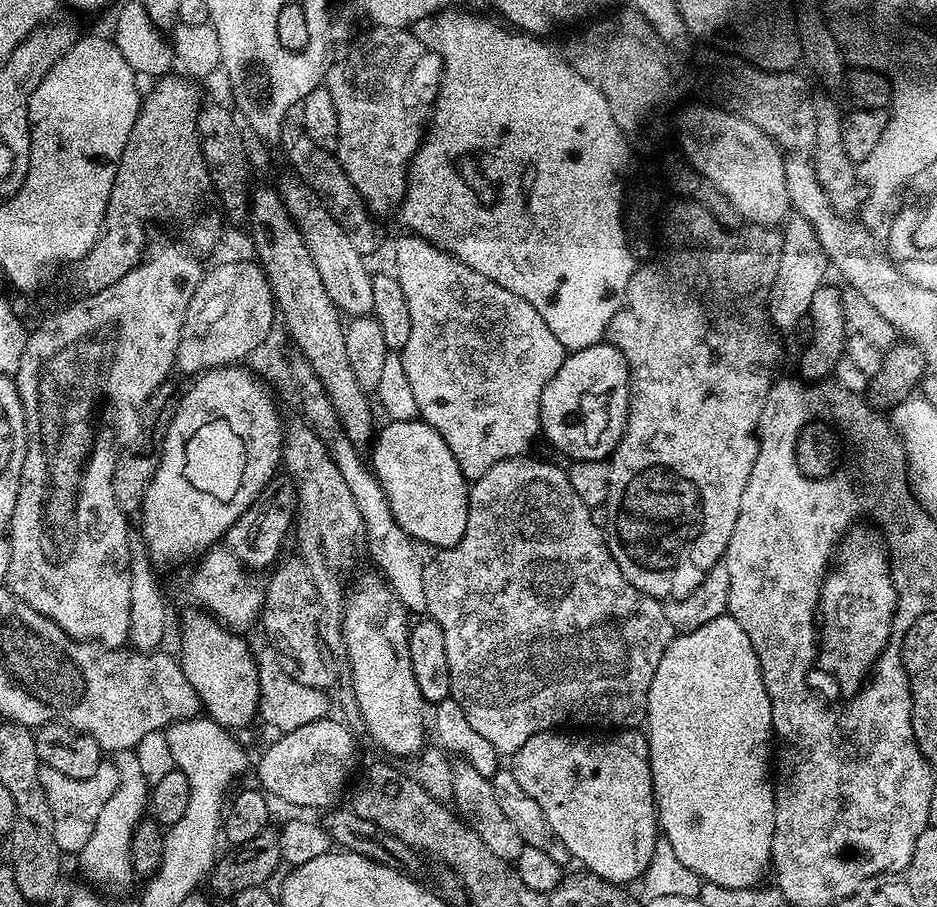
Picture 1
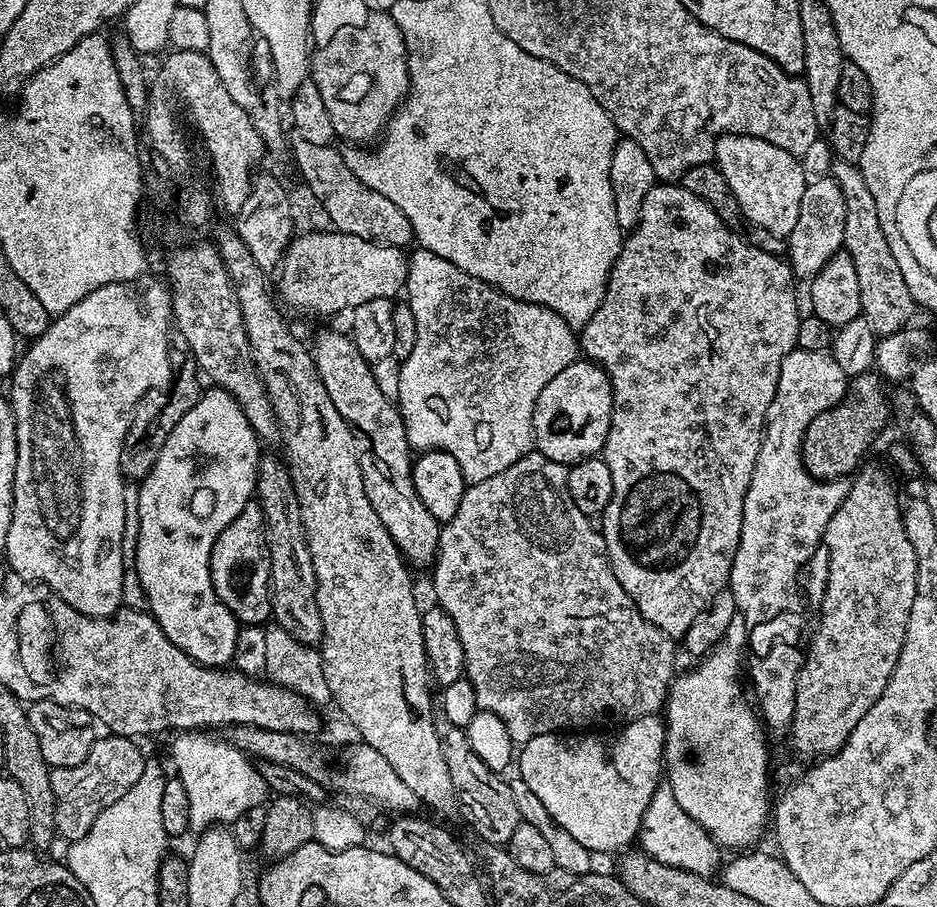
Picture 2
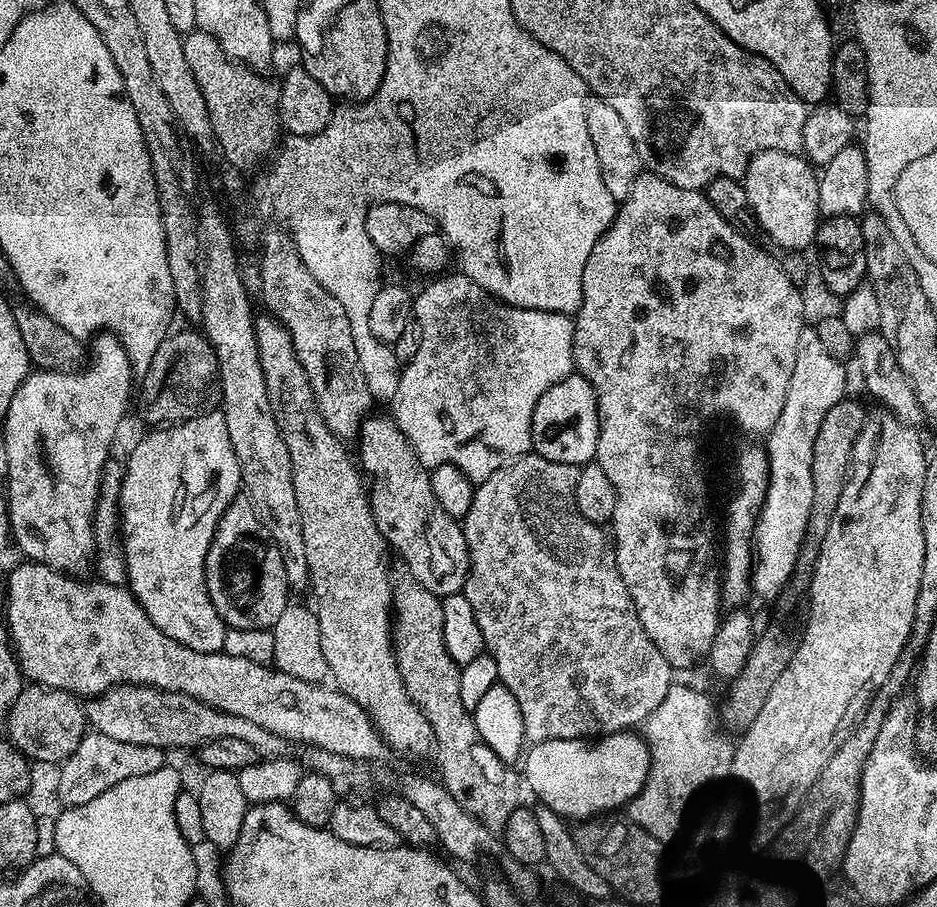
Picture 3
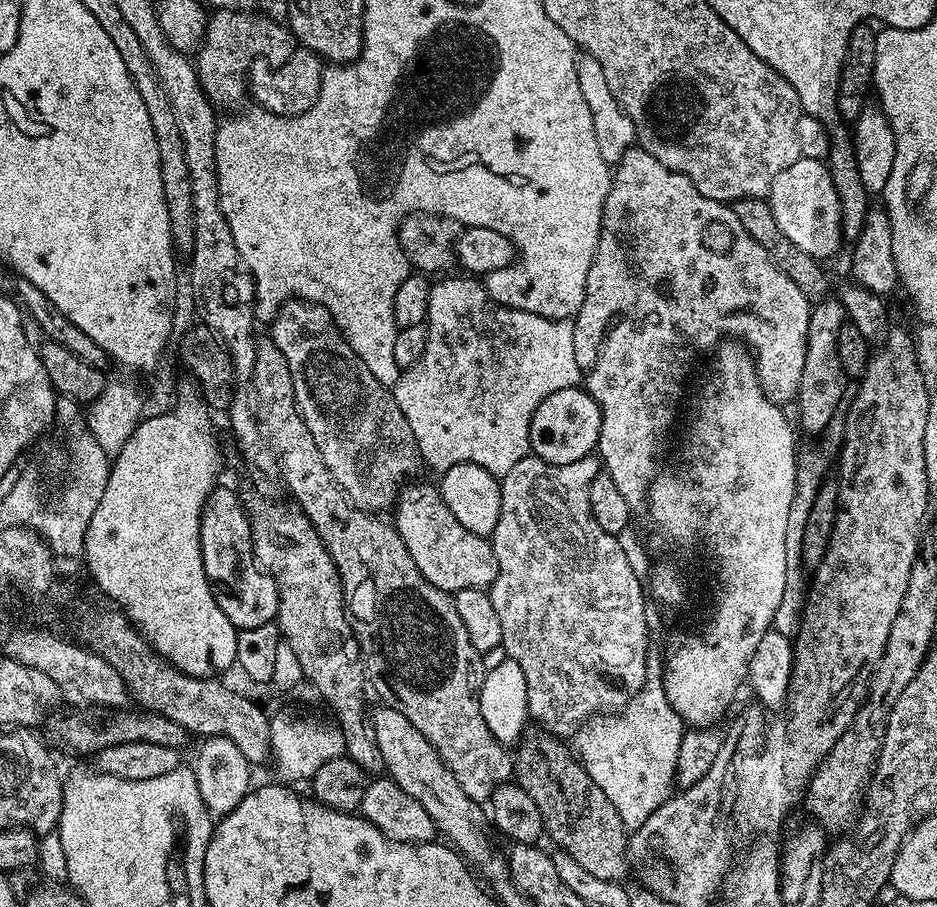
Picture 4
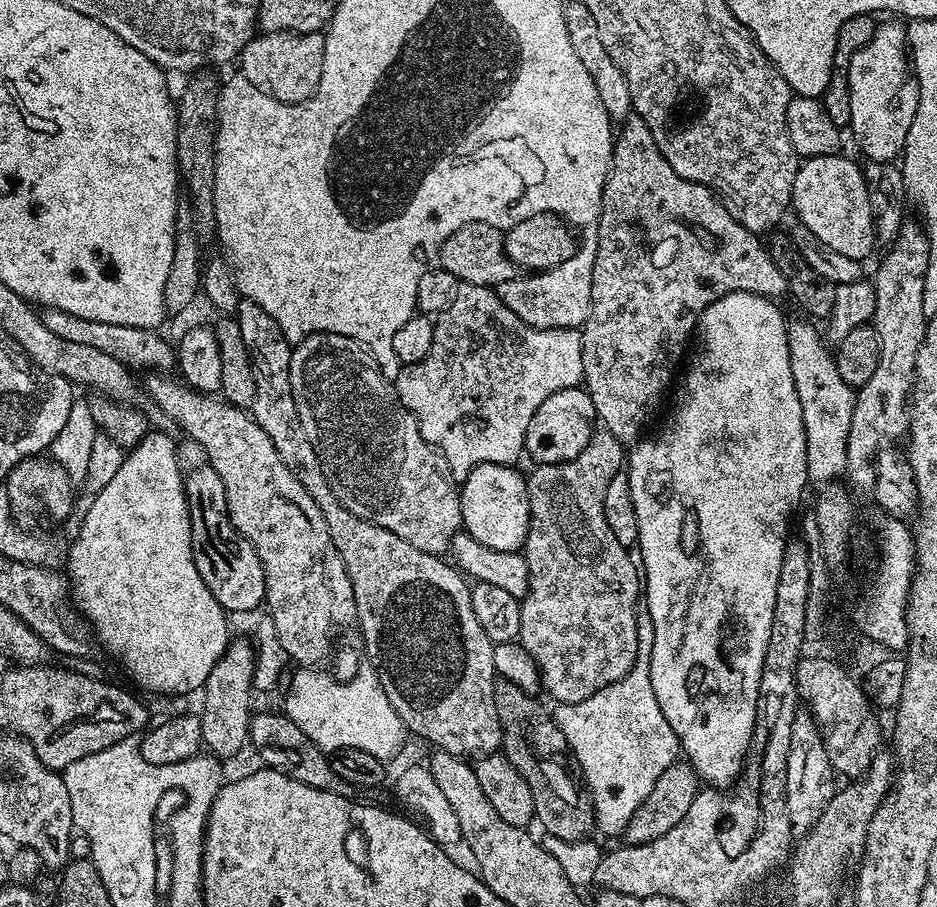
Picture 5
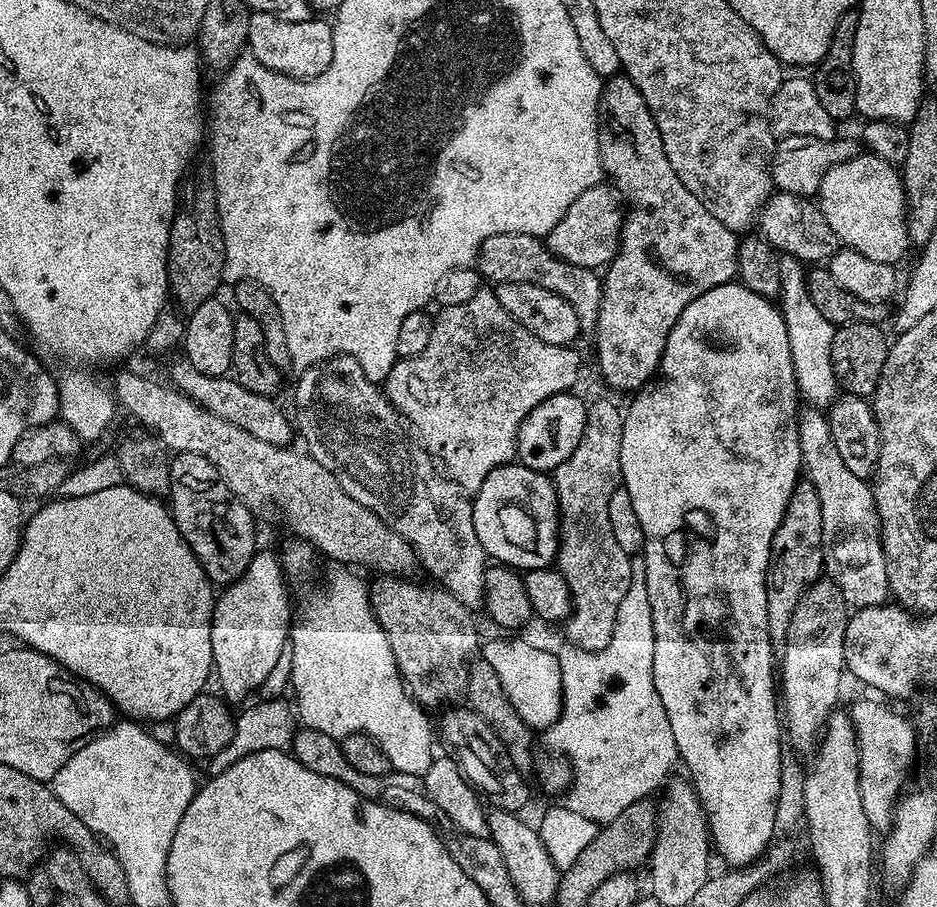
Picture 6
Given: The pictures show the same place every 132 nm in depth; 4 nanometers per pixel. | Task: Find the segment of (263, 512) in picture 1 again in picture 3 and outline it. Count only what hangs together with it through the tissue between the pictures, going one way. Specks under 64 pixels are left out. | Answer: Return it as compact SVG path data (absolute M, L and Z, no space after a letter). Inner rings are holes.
M242 494L226 506L214 538L206 554L206 586L228 628L246 630L272 629L282 612L290 604L290 589L286 582L286 566L282 566L282 554L268 537L268 531L258 522L254 506Z

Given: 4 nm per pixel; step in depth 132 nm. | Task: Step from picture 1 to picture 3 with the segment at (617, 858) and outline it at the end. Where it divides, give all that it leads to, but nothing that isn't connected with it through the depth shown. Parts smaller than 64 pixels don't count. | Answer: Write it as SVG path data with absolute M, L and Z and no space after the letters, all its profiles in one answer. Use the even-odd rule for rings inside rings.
M636 730L582 740L558 738L532 744L523 753L522 780L539 803L569 821L579 822L623 809L642 790L651 761L648 744Z

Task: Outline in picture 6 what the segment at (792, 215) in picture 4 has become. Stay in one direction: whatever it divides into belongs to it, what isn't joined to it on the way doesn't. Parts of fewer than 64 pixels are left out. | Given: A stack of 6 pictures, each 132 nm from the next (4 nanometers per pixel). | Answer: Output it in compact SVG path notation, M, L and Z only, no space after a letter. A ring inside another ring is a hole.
M858 154L838 166L834 166L822 178L818 203L830 230L840 239L845 248L853 248L858 254L866 254L874 262L899 265L904 251L910 248L908 226L904 207L904 178L901 169L895 164L871 154Z

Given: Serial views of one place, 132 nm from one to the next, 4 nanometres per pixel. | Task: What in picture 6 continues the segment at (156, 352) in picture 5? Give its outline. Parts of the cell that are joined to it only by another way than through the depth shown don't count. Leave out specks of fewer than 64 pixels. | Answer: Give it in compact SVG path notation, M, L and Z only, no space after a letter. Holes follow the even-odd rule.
M180 358L173 366L172 380L171 383L176 391L183 392L185 396L190 397L195 404L199 404L210 414L218 414L218 418L238 426L238 430L246 430L246 434L254 434L254 438L259 438L261 442L281 446L293 443L294 428L290 423L289 413L287 416L275 404L277 401L273 397L254 394L254 390L242 386L235 378L229 378L227 375L210 377L208 374L199 373L185 358Z

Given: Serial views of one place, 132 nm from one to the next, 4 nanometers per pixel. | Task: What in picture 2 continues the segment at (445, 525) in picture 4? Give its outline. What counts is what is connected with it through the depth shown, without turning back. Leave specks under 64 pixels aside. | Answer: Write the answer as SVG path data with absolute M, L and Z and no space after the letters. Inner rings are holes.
M322 333L316 340L316 348L314 344L312 358L316 363L318 378L322 378L322 386L326 386L330 402L334 402L334 410L338 410L338 414L360 439L358 451L362 482L366 498L370 498L370 506L374 506L374 514L382 518L382 526L386 526L405 561L413 569L427 569L436 559L442 524L434 518L434 514L430 514L430 510L426 510L426 506L422 506L414 490L414 452L406 438L399 407L388 400L382 390L378 390L372 365L362 358L362 354L358 354L351 335Z

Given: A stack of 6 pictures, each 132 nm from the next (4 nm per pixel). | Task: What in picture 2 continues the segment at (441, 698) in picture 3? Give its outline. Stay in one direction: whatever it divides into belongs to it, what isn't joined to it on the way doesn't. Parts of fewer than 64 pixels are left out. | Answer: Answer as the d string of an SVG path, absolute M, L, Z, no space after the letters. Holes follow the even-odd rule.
M445 723L439 729L442 754L446 758L446 766L450 766L450 779L454 782L456 797L460 799L460 807L470 819L476 823L476 832L485 844L507 845L510 834L522 823L518 814L518 806L514 806L514 794L510 790L507 779L487 768L482 758L471 748L465 736L465 729L458 725Z

